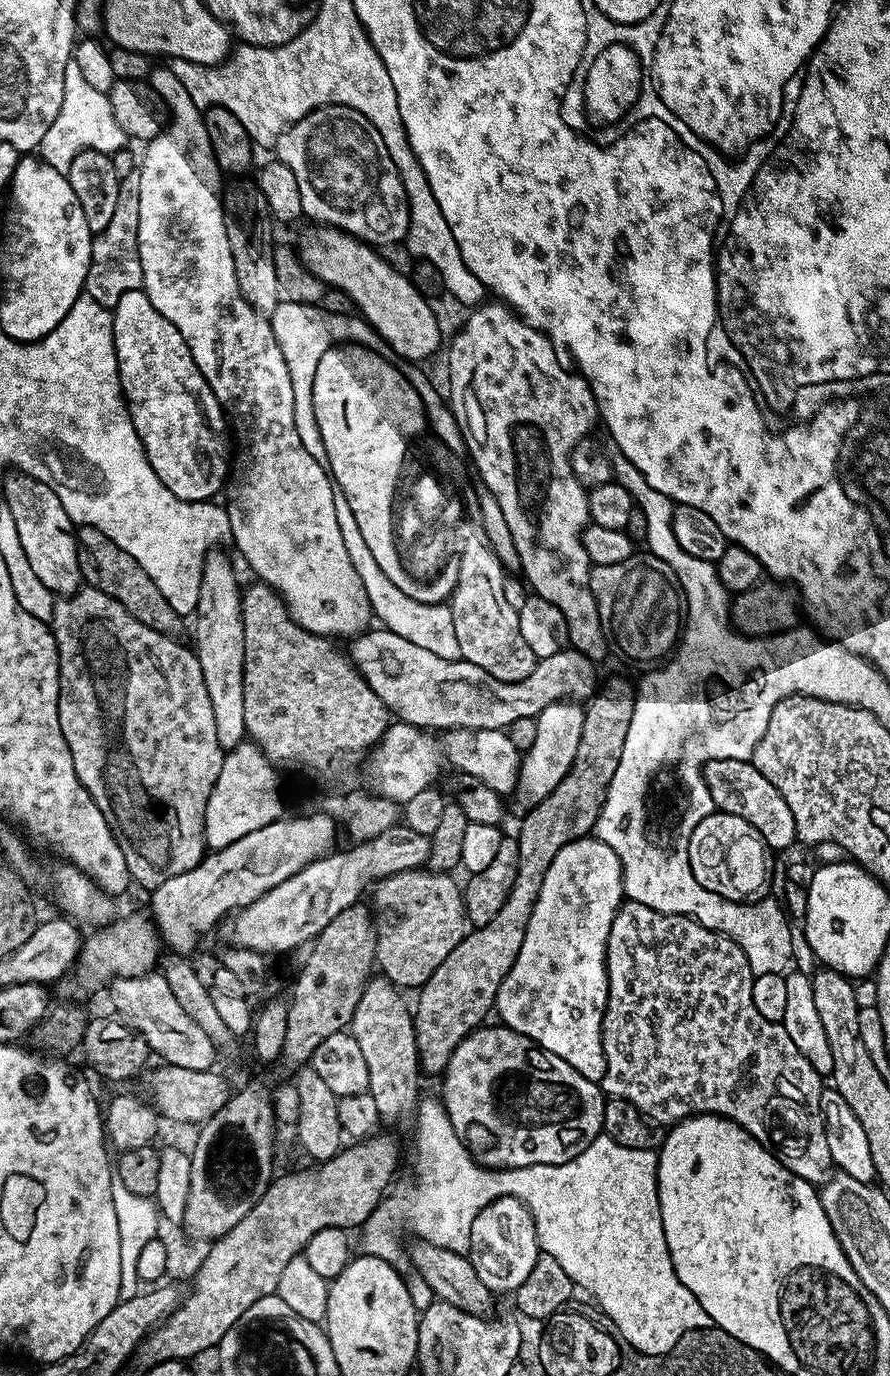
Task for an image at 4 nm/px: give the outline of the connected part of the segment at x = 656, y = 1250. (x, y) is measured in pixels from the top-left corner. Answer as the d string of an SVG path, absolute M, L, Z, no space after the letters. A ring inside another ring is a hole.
M428 1094L421 1095L417 1103L414 1130L416 1161L412 1164L412 1172L416 1177L412 1184L385 1195L380 1207L369 1218L366 1228L368 1237L363 1248L367 1255L399 1261L402 1248L400 1252L400 1244L388 1228L409 1228L413 1237L429 1240L434 1246L442 1246L446 1250L467 1253L474 1218L490 1202L503 1196L513 1196L528 1207L534 1218L540 1251L550 1254L550 1258L561 1264L577 1289L585 1288L596 1299L597 1306L612 1319L611 1327L618 1333L619 1339L625 1345L628 1343L631 1351L662 1357L676 1345L682 1334L706 1326L710 1314L706 1314L702 1306L693 1301L686 1286L678 1282L678 1274L666 1246L656 1185L655 1151L618 1146L614 1138L602 1134L570 1162L521 1168L486 1168L468 1153L467 1146L458 1138L445 1114L443 1103Z

